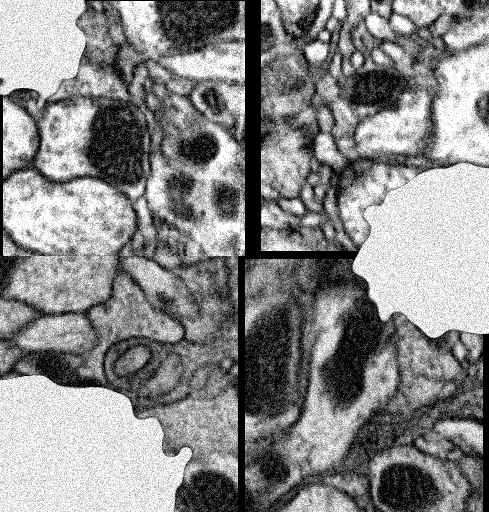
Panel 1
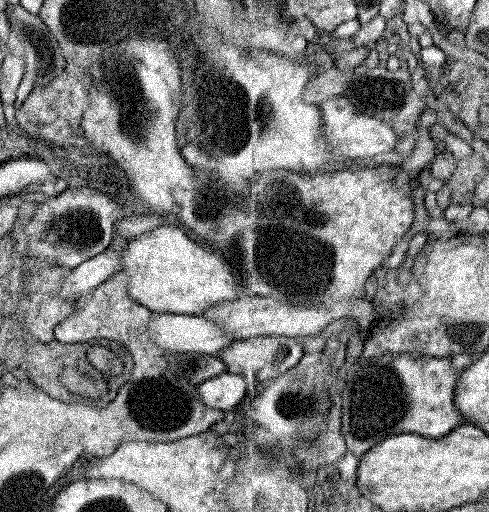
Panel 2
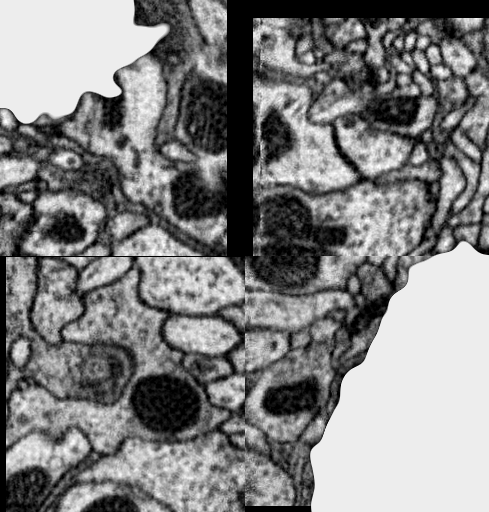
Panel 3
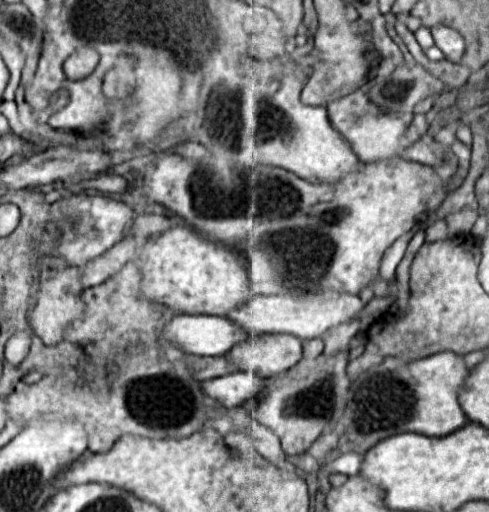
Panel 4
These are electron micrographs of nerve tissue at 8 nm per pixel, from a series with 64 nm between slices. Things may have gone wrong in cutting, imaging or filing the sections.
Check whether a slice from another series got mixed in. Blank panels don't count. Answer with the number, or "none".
none

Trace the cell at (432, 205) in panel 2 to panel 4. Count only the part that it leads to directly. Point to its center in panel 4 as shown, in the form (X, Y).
(438, 231)

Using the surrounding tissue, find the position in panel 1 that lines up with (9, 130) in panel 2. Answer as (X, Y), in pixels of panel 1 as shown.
(472, 388)

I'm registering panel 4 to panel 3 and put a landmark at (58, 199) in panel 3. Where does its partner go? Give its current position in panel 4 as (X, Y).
(76, 200)

